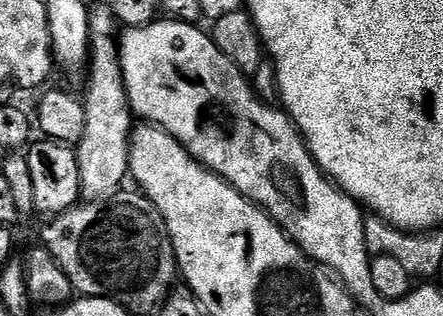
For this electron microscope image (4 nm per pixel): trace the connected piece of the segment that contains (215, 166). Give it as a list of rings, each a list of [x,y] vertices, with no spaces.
[[[164,16],[145,26],[125,29],[119,35],[124,97],[132,114],[165,130],[196,162],[231,184],[252,205],[260,207],[311,261],[313,258],[321,262],[325,271],[339,278],[353,299],[360,300],[363,294],[371,295],[372,282],[366,276],[365,263],[360,263],[356,255],[361,207],[333,185],[316,165],[291,119],[279,109],[263,106],[248,87],[249,79],[233,62],[226,60],[226,56],[222,56],[212,43],[211,33],[204,31],[203,34],[200,28],[191,22],[177,22]]]

